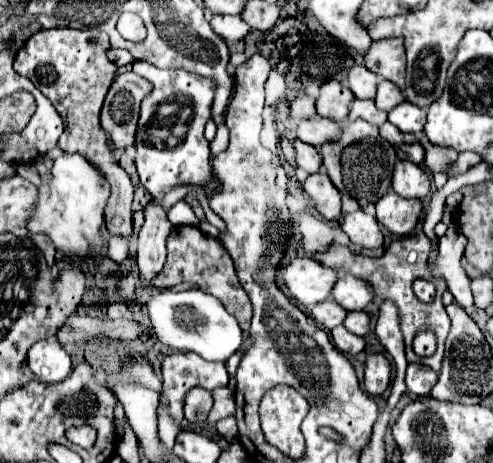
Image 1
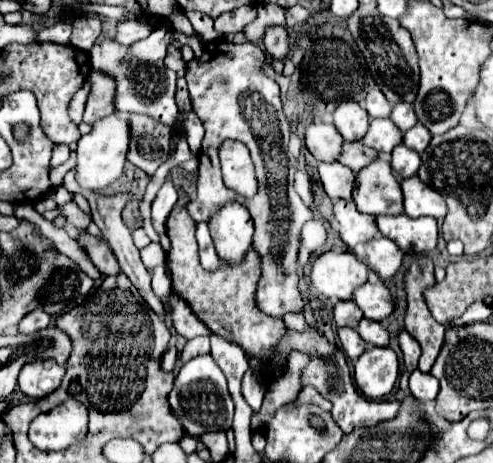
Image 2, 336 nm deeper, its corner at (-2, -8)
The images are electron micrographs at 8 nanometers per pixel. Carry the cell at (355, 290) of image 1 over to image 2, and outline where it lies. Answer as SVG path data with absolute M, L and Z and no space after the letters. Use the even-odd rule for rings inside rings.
M384 282L362 284L360 288L356 288L352 300L360 306L360 310L364 312L364 318L372 318L376 322L384 322L394 310L390 290L384 286Z

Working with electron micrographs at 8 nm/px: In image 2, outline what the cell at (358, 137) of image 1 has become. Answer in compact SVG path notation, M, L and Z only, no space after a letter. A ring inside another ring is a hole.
M378 156L372 164L364 166L356 174L356 188L352 192L356 208L364 214L400 214L402 212L402 190L396 174L392 172L390 160Z

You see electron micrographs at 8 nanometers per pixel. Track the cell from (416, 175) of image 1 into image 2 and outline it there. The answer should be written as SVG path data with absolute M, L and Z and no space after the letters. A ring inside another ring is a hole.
M418 176L402 180L400 186L404 194L404 212L410 218L420 218L420 216L444 218L446 216L446 202L442 194L426 186Z

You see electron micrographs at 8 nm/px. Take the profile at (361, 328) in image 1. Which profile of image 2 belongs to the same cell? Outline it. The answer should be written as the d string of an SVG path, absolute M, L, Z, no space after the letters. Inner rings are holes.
M362 318L356 330L366 340L368 346L388 346L388 332L384 324Z

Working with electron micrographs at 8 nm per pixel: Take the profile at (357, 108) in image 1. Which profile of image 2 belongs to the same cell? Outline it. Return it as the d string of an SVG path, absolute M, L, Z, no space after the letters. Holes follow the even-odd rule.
M374 118L362 140L364 146L370 146L380 154L390 154L392 148L398 146L400 142L402 142L402 132L388 118Z

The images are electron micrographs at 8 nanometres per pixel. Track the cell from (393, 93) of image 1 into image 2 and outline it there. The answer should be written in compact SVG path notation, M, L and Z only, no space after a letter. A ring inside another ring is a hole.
M400 102L392 108L392 114L390 114L390 120L402 130L406 132L408 128L412 128L416 124L416 114L414 114L414 108L412 104L408 102Z

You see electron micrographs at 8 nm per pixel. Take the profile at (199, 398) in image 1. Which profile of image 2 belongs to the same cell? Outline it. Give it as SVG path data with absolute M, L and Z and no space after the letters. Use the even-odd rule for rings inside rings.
M210 354L196 356L180 368L180 372L174 380L174 388L168 394L168 402L170 402L172 412L184 426L186 434L190 434L194 438L200 438L206 432L232 428L234 404L232 404L228 388L226 388L226 378Z

